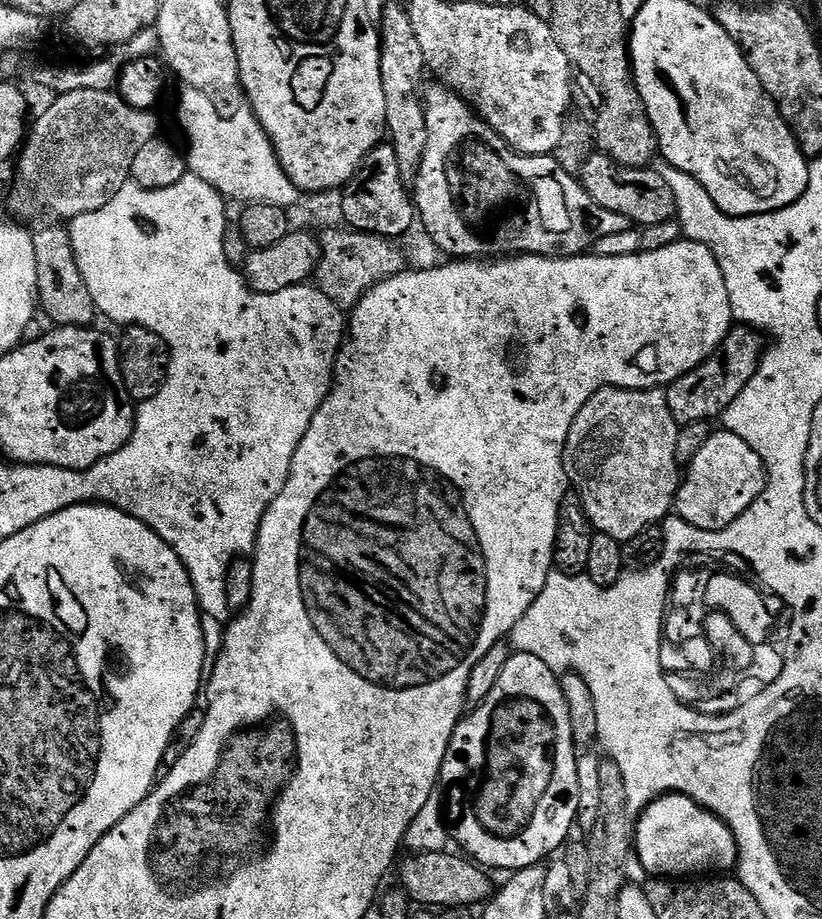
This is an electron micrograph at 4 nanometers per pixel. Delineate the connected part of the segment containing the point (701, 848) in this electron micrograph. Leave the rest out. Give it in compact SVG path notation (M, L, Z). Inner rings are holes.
M679 794L660 796L639 813L634 824L634 856L652 878L692 878L697 874L728 874L737 867L740 855L736 839L726 822L710 810Z

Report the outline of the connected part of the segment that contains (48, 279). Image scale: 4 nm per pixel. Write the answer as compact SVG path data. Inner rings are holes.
M52 222L39 233L33 235L34 262L38 262L38 301L39 307L53 321L53 325L62 328L83 328L97 319L96 303L82 278L74 258L74 246L70 242L67 227Z

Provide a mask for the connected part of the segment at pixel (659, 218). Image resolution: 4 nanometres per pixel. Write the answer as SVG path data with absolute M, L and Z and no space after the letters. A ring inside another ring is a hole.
M594 154L586 162L584 169L578 173L578 179L586 190L586 194L590 194L590 198L594 198L594 202L598 202L598 206L602 206L606 210L614 210L614 214L622 214L633 225L649 228L658 222L666 222L676 216L674 190L670 190L670 186L666 186L666 178L662 178L659 171L653 170L651 167L627 168L610 159L609 156Z

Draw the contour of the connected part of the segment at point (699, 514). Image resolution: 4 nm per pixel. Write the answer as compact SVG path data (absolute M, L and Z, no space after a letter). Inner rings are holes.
M716 430L686 466L680 488L676 491L674 512L690 526L720 532L733 524L763 494L767 483L768 475L759 454L750 450L738 434Z

